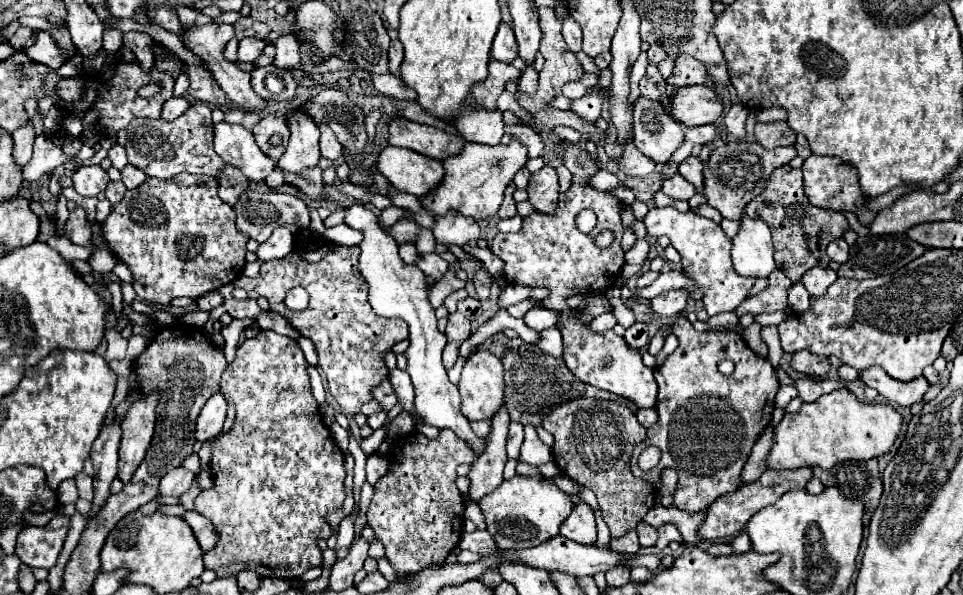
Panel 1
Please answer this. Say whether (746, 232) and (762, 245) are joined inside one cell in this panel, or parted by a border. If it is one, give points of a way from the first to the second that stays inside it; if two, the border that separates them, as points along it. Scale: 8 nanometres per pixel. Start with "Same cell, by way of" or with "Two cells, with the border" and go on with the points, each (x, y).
Same cell, by way of (755, 237)

